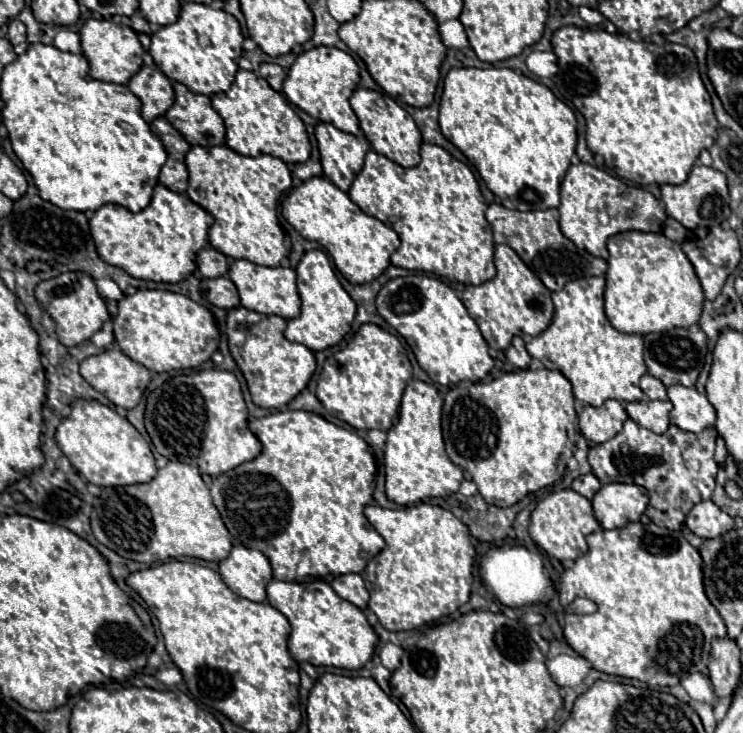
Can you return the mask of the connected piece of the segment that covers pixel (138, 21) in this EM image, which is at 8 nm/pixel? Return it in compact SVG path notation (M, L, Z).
M135 12L135 14L131 16L131 28L133 28L135 32L145 32L145 34L151 34L149 22L143 18L143 14L141 14L141 12Z

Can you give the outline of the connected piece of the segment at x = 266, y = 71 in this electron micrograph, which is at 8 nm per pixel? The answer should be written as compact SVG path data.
M261 64L259 66L259 74L269 82L271 88L281 92L281 86L283 86L283 80L285 80L287 74L279 64Z

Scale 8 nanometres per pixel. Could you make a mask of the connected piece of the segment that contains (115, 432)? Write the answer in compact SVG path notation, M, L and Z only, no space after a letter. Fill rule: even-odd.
M77 398L71 404L71 414L57 426L55 442L71 460L73 468L95 486L139 484L151 480L157 472L153 452L145 438L127 418L97 400Z

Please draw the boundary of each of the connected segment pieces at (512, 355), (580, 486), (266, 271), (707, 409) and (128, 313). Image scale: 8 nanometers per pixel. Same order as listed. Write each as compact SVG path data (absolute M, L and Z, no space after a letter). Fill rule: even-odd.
M519 336L513 338L511 346L505 350L505 356L507 356L507 360L509 360L513 366L517 366L517 368L527 368L529 362L531 362L531 356L529 356L527 350L525 350L525 342L523 342Z
M585 474L585 476L579 476L579 478L575 478L573 480L573 484L571 484L571 490L575 490L577 494L581 494L581 496L585 496L585 498L593 498L595 496L595 492L601 488L601 484L599 484L599 480L597 480L597 476L595 474Z
M231 260L229 264L229 278L237 286L241 306L247 310L255 310L259 314L277 314L285 320L291 316L299 316L299 294L295 288L295 270L293 268L269 268L259 266L249 260Z
M681 384L669 386L667 398L673 404L673 410L669 414L671 424L689 432L701 432L703 428L715 424L715 408L707 400L707 396L699 394L695 388Z
M139 290L119 300L119 312L113 318L115 342L125 356L153 372L197 368L219 346L219 332L213 314L191 298L169 290Z

